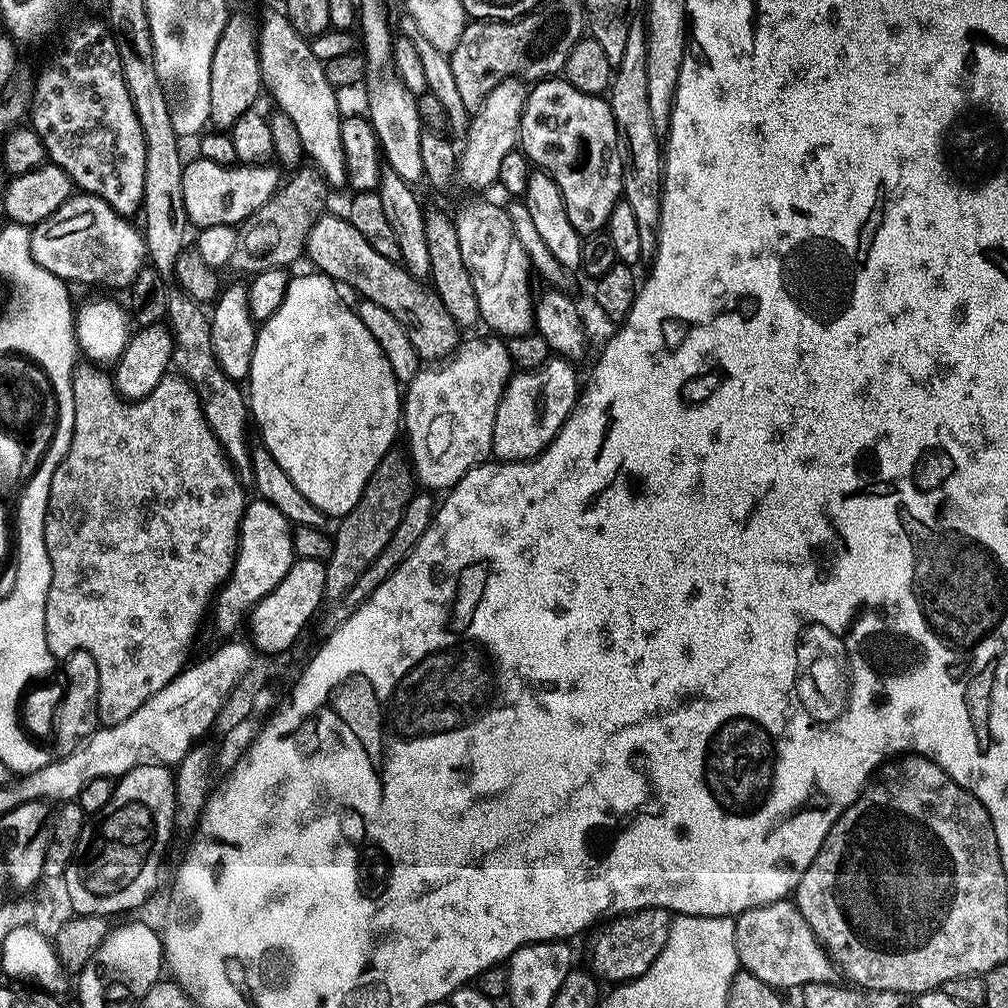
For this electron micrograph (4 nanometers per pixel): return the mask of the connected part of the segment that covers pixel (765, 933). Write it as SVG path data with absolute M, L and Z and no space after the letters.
M790 900L755 908L737 917L735 944L741 967L779 992L797 991L813 982L834 982L838 974L809 923Z

